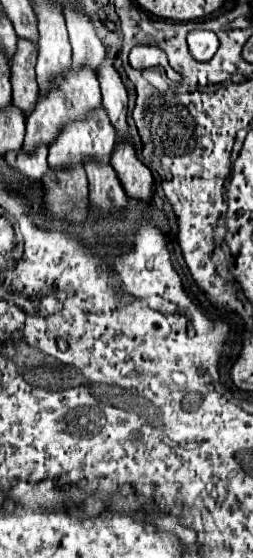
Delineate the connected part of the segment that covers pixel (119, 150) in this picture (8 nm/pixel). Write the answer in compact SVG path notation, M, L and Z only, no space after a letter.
M121 140L115 146L111 166L117 172L121 186L129 198L151 204L153 196L153 176L151 170L135 156L135 148L129 140Z

